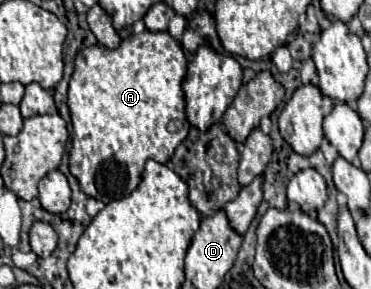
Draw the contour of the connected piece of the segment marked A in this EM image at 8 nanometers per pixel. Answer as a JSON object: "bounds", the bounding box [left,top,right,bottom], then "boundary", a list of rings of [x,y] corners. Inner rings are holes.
{"bounds":[69,32,189,204],"boundary":[[[169,32],[133,34],[117,48],[109,50],[101,44],[87,46],[75,56],[75,72],[69,82],[69,110],[73,122],[73,140],[69,152],[71,174],[79,180],[83,192],[105,204],[131,194],[139,180],[143,166],[149,158],[165,164],[175,148],[187,138],[189,120],[185,114],[185,96],[181,82],[187,72],[187,58],[183,48]]]}

